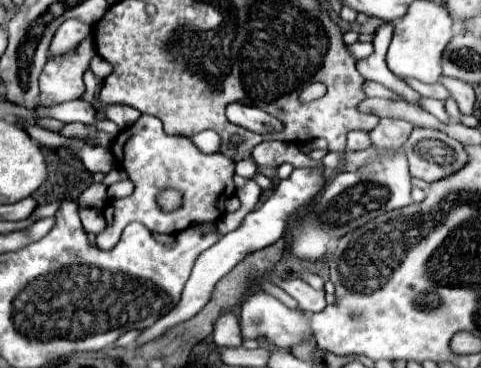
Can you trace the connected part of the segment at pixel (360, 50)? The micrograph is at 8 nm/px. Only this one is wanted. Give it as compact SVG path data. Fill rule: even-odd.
M360 42L350 44L350 46L348 46L348 52L350 52L354 58L366 58L368 54L372 54L372 44L370 44L370 42L366 42L366 44L360 44Z

